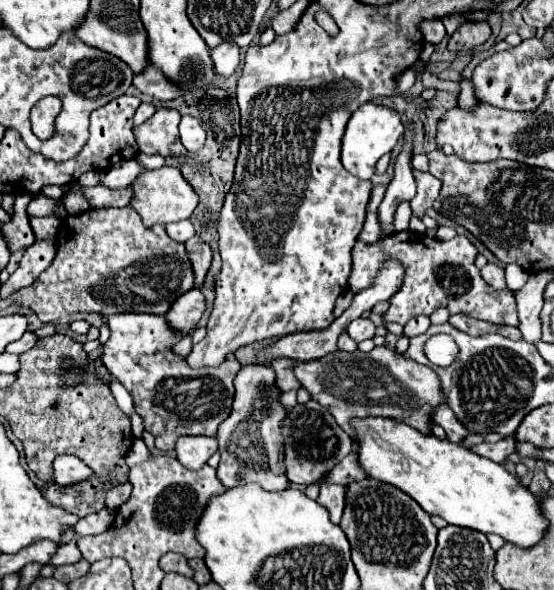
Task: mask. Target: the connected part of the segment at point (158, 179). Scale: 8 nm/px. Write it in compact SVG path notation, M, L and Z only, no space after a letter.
M173 166L145 170L145 174L141 174L141 178L137 178L137 182L133 182L133 186L129 186L129 188L133 190L133 198L131 198L129 206L137 210L137 214L141 216L145 226L155 226L155 224L165 226L165 224L171 224L177 220L185 220L193 214L193 210L199 202L195 190L181 176L181 172Z

